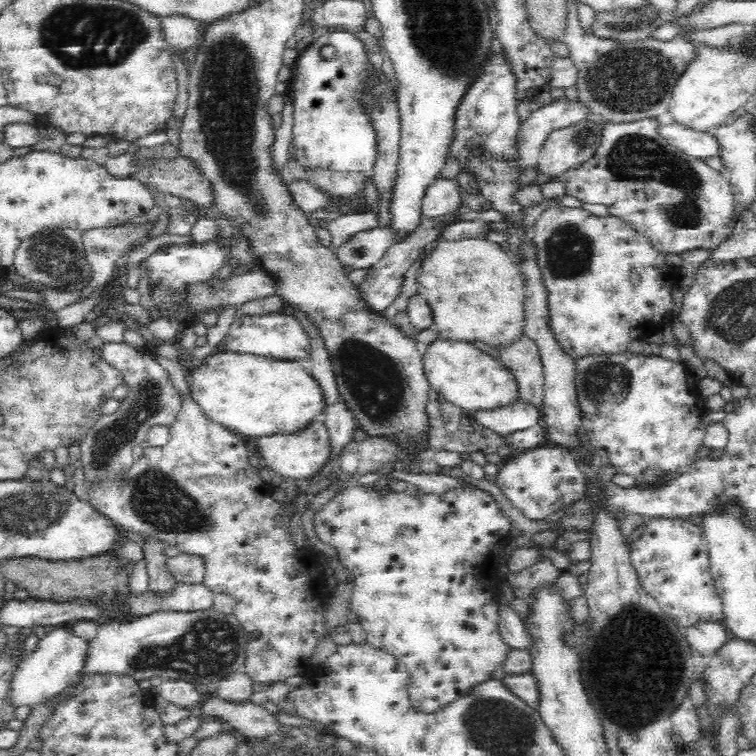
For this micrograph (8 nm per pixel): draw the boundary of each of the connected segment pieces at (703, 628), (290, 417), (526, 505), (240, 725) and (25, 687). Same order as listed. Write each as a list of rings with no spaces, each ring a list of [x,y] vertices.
[[[700,622],[687,627],[685,639],[690,648],[694,648],[705,659],[712,656],[728,640],[726,628],[720,622]]]
[[[229,351],[208,356],[188,381],[190,396],[196,400],[208,418],[248,441],[264,436],[290,435],[306,429],[326,408],[323,388],[304,365],[298,361],[272,357],[235,354]]]
[[[540,446],[524,450],[505,463],[496,475],[495,484],[530,520],[544,520],[554,512],[583,498],[585,478],[578,460],[568,447]]]
[[[210,697],[201,704],[199,714],[204,719],[227,722],[244,736],[249,736],[252,741],[282,732],[282,726],[274,715],[251,700],[235,706],[232,702]]]
[[[67,626],[51,627],[39,640],[36,650],[20,662],[12,676],[12,703],[19,706],[34,706],[48,703],[54,696],[79,679],[86,666],[88,641],[75,635]]]

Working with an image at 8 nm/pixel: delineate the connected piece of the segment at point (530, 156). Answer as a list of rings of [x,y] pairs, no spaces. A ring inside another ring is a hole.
[[[558,98],[548,105],[534,111],[531,116],[519,124],[515,139],[515,157],[511,160],[515,168],[523,171],[535,166],[539,152],[552,130],[576,124],[586,118],[590,112],[576,100]]]

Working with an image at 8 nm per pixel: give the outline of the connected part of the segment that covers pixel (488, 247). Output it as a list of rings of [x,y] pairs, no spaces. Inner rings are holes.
[[[481,238],[440,241],[416,271],[418,293],[429,302],[433,311],[433,324],[443,338],[472,343],[481,341],[498,348],[510,344],[524,332],[524,283],[517,269],[517,260],[500,243]]]

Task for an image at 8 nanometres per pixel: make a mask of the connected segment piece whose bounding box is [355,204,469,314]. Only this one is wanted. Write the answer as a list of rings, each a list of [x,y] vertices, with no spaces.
[[[460,204],[454,212],[434,218],[425,217],[421,221],[420,226],[404,242],[393,244],[376,264],[372,264],[371,267],[366,268],[364,284],[360,282],[360,284],[355,285],[358,297],[360,297],[360,302],[362,302],[364,308],[373,314],[381,314],[386,310],[399,296],[402,285],[404,284],[404,276],[410,266],[416,262],[416,258],[420,256],[422,248],[428,242],[436,240],[446,226],[456,223],[458,218],[464,216],[464,212],[468,211],[466,204],[464,206]]]

